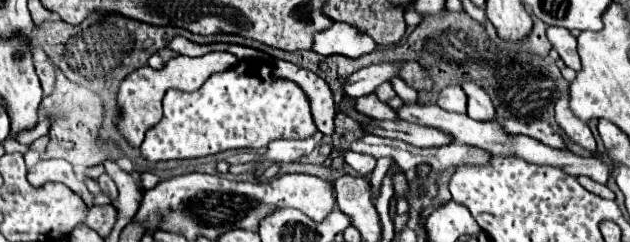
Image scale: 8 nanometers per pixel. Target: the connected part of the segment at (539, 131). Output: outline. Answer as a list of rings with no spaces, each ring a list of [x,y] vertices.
[[[508,119],[508,123],[504,123],[504,127],[508,127],[508,131],[512,131],[512,135],[524,133],[524,135],[532,135],[536,139],[540,139],[542,143],[548,143],[550,147],[564,147],[562,137],[548,125],[548,123],[512,123],[512,119]]]

